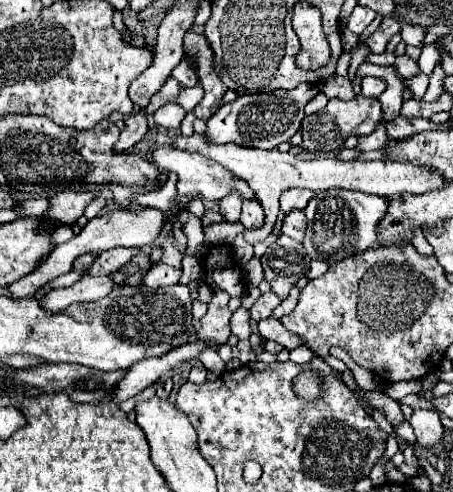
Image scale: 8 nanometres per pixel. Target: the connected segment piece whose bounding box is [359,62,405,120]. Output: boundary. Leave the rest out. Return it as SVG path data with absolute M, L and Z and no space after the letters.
M363 62L359 72L363 76L375 76L375 78L381 78L385 80L387 88L385 92L379 96L379 102L381 102L381 108L385 112L383 120L393 120L399 116L399 110L401 110L401 104L403 104L403 92L405 92L405 84L401 82L399 74L397 74L397 68L395 66L377 66L377 64L369 64L369 62Z

